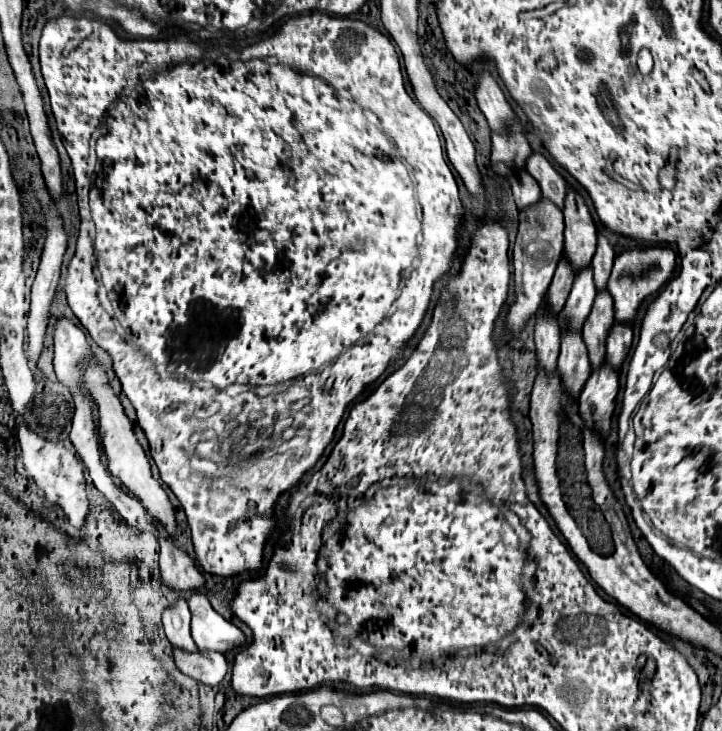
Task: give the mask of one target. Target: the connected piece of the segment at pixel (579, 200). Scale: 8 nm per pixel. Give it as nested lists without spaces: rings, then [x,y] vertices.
[[[567,187],[567,197],[563,205],[565,215],[565,251],[563,255],[569,259],[575,271],[589,265],[595,243],[597,243],[597,227],[593,217],[585,205],[585,199],[573,187]]]

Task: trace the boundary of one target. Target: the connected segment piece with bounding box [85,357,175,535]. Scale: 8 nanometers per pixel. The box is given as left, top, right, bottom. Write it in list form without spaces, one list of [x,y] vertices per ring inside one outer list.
[[[95,357],[91,359],[89,369],[85,371],[85,389],[91,393],[93,401],[99,407],[99,435],[101,435],[101,443],[103,443],[103,449],[105,449],[105,455],[107,455],[107,467],[109,467],[111,475],[117,477],[135,497],[139,497],[141,503],[149,509],[149,513],[167,529],[169,535],[173,535],[173,531],[175,531],[175,515],[173,515],[173,507],[171,507],[171,503],[167,499],[167,493],[161,489],[159,481],[153,479],[149,461],[145,457],[145,451],[135,439],[133,425],[127,419],[127,415],[123,413],[123,407],[121,407],[117,395],[111,393],[111,389],[107,385],[107,375],[101,369],[101,365],[95,361]]]

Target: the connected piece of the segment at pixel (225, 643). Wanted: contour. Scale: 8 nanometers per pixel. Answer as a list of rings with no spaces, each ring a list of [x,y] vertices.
[[[195,591],[189,599],[191,609],[191,635],[199,649],[215,649],[215,651],[229,651],[245,641],[245,635],[239,627],[225,621],[217,611],[213,611],[205,593]]]

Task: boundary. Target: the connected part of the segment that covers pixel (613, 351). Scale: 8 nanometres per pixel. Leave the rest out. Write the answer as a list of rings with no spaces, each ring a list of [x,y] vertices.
[[[615,321],[613,327],[609,329],[609,335],[607,335],[607,359],[615,369],[619,369],[623,359],[627,357],[631,341],[633,341],[631,325]]]

